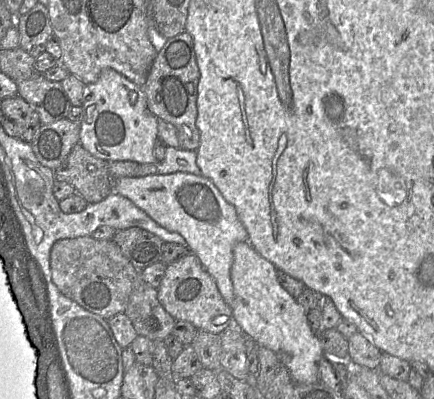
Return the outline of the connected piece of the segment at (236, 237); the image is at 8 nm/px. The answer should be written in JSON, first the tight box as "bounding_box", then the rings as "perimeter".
{"bounding_box":[113,172,248,305],"perimeter":[[[185,172],[145,177],[122,177],[113,181],[113,192],[132,201],[158,225],[170,232],[179,233],[188,245],[189,253],[196,255],[204,269],[216,282],[227,305],[234,299],[231,281],[233,248],[239,242],[248,242],[246,228],[229,204],[209,179]]]}

